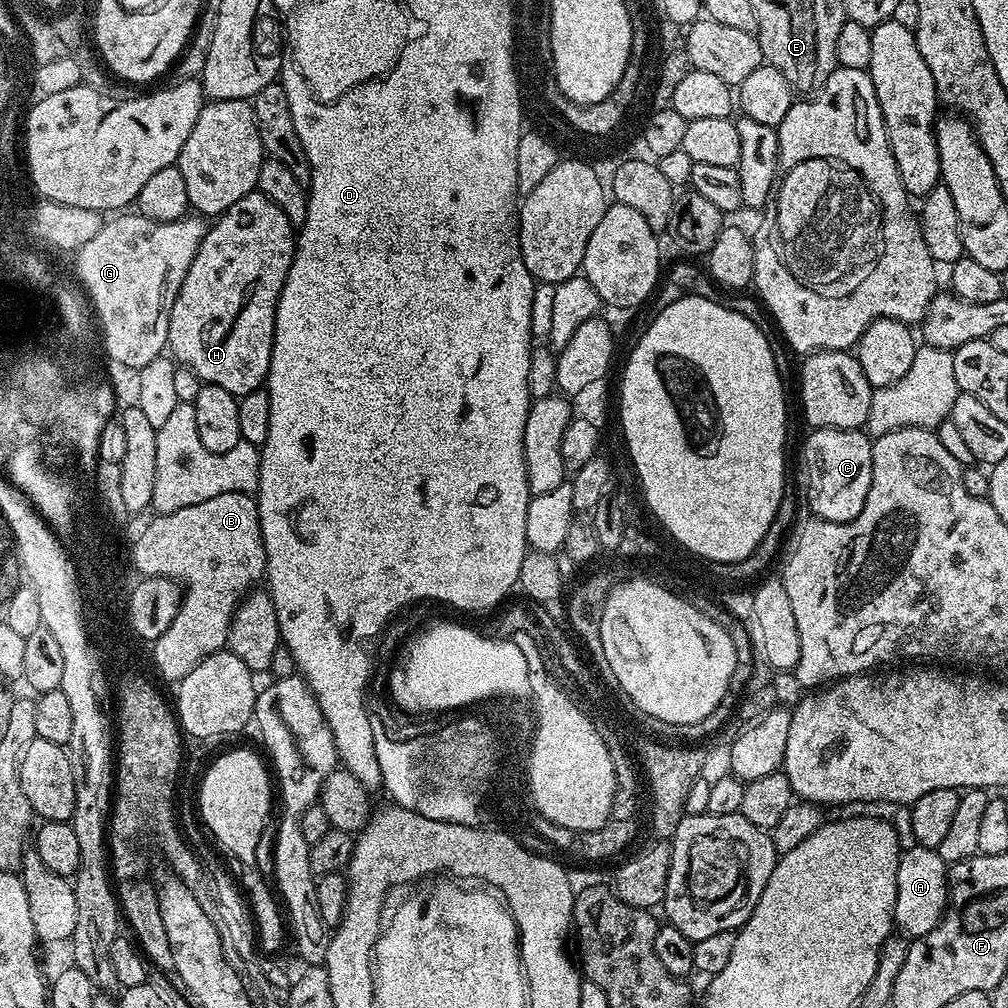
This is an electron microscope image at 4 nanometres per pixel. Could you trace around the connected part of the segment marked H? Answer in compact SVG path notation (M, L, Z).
M258 190L238 198L234 206L215 217L190 262L190 270L186 270L182 290L178 290L170 310L167 351L172 352L177 365L188 368L201 382L222 386L222 390L237 398L265 387L274 346L276 307L296 253L296 238L286 214Z

